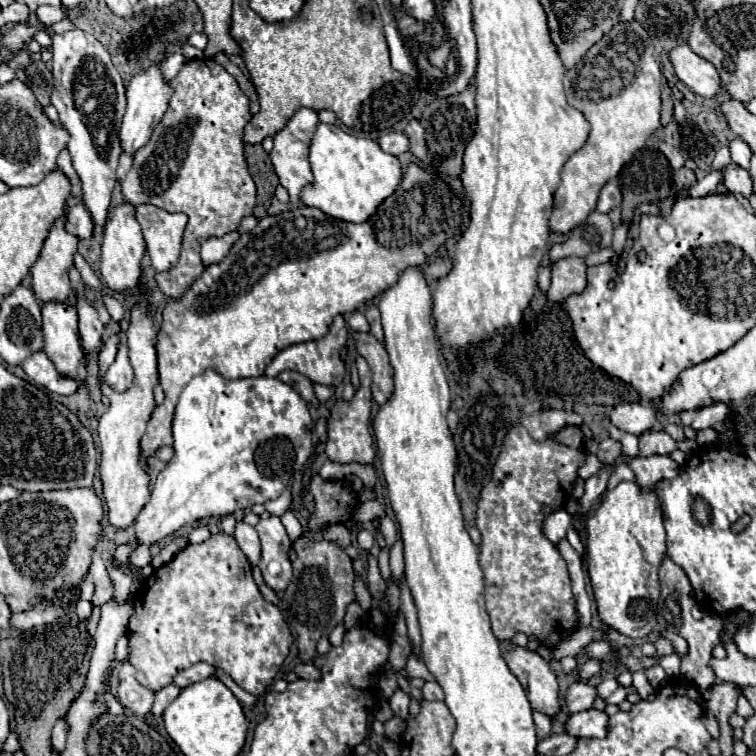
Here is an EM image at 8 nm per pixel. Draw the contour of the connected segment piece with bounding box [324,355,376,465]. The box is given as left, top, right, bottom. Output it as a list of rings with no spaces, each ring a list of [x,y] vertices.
[[[356,357],[356,367],[358,367],[358,377],[360,377],[360,387],[354,393],[350,401],[336,399],[336,403],[330,409],[330,419],[328,419],[328,441],[326,441],[326,457],[330,461],[348,465],[348,463],[362,463],[362,465],[372,465],[376,457],[374,449],[374,437],[370,433],[370,413],[372,413],[372,373],[364,357]]]

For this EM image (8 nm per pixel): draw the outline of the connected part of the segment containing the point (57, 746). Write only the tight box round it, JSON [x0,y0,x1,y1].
[52,719,68,753]

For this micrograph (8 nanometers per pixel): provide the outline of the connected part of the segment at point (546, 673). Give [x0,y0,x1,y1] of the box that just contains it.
[500,641,562,719]

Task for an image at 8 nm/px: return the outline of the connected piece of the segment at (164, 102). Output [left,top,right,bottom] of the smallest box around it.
[120,63,174,153]

